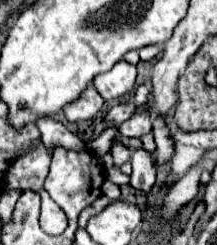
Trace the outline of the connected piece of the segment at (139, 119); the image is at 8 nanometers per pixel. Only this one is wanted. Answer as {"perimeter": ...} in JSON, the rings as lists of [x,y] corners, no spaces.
{"perimeter":[[[133,114],[127,122],[119,126],[119,134],[129,138],[141,137],[143,134],[149,134],[151,130],[153,130],[153,124],[149,114]]]}

